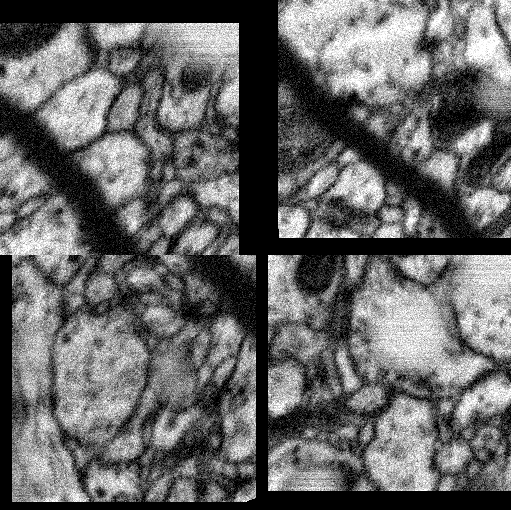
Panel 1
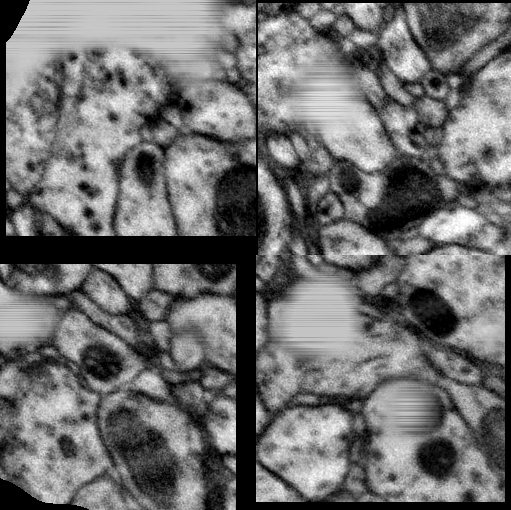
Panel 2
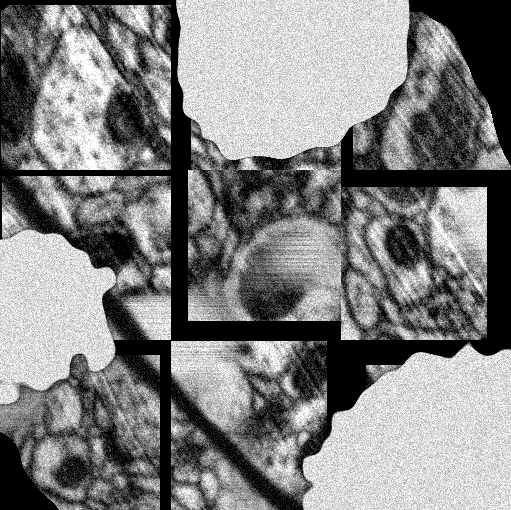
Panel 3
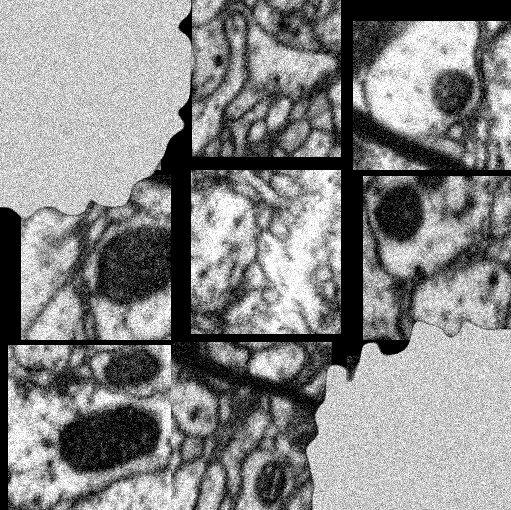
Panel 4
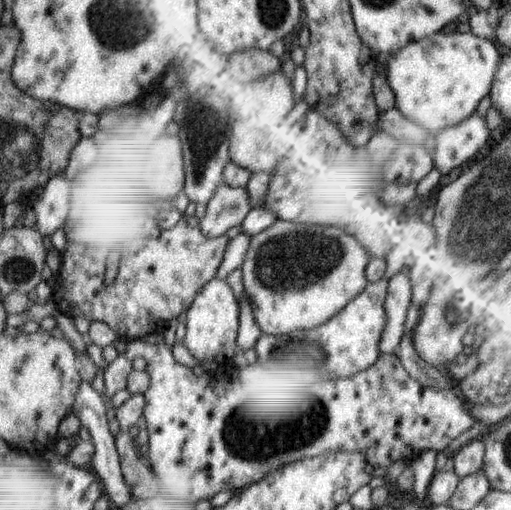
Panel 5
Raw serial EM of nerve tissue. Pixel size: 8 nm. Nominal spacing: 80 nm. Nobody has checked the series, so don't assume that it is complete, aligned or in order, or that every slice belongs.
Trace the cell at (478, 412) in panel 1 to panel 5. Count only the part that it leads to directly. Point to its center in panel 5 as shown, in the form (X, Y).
(459, 144)

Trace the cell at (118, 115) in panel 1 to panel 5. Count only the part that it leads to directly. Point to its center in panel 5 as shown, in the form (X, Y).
(398, 298)

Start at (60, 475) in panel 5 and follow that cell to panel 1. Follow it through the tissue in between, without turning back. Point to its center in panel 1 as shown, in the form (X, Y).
(115, 489)

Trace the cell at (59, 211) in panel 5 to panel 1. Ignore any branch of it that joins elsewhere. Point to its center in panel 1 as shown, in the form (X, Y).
(354, 199)

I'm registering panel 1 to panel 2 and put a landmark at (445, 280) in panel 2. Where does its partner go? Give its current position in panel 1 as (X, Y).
(277, 269)

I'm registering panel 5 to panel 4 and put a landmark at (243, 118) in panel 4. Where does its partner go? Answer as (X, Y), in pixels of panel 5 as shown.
(395, 466)

